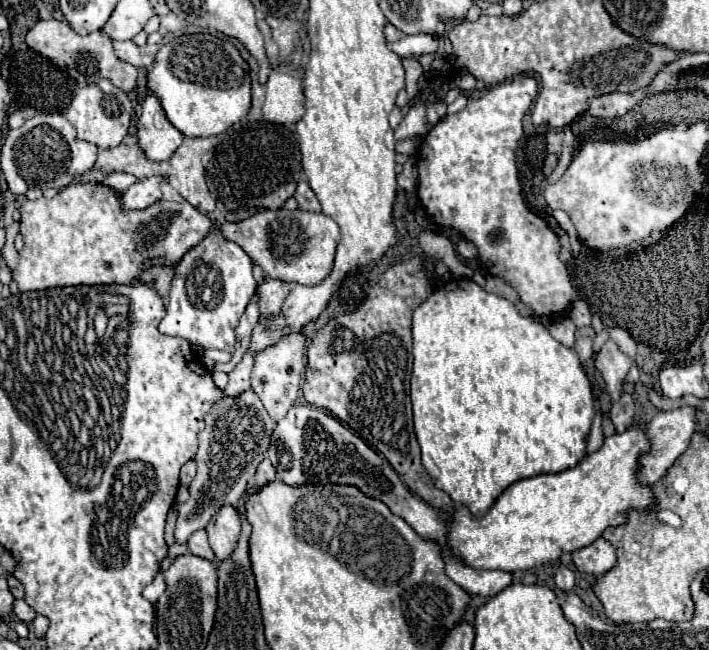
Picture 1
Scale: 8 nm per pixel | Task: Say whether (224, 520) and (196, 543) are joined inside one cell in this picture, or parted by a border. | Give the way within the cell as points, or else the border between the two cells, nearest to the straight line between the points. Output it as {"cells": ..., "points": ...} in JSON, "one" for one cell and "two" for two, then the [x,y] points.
{"cells":"two","points":[[206,530],[208,540],[211,549],[215,554],[216,560]]}

